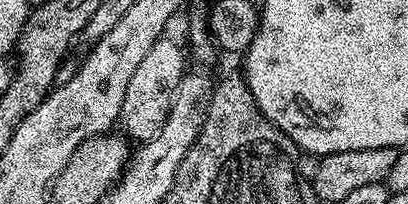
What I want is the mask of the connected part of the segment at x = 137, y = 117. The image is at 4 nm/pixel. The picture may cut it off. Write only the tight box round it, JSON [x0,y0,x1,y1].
[119,38,187,140]

